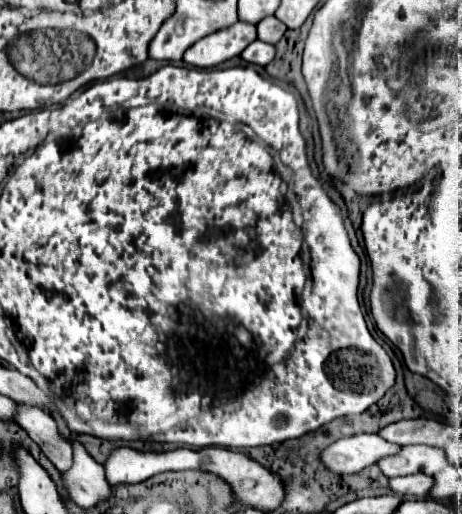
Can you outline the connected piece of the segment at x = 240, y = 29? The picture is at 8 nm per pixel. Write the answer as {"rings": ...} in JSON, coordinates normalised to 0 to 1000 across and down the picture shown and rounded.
{"rings":[[[506,45],[485,60],[468,60],[424,80],[403,103],[398,119],[416,130],[468,130],[528,99],[532,88],[554,80],[554,53],[541,45]]]}

